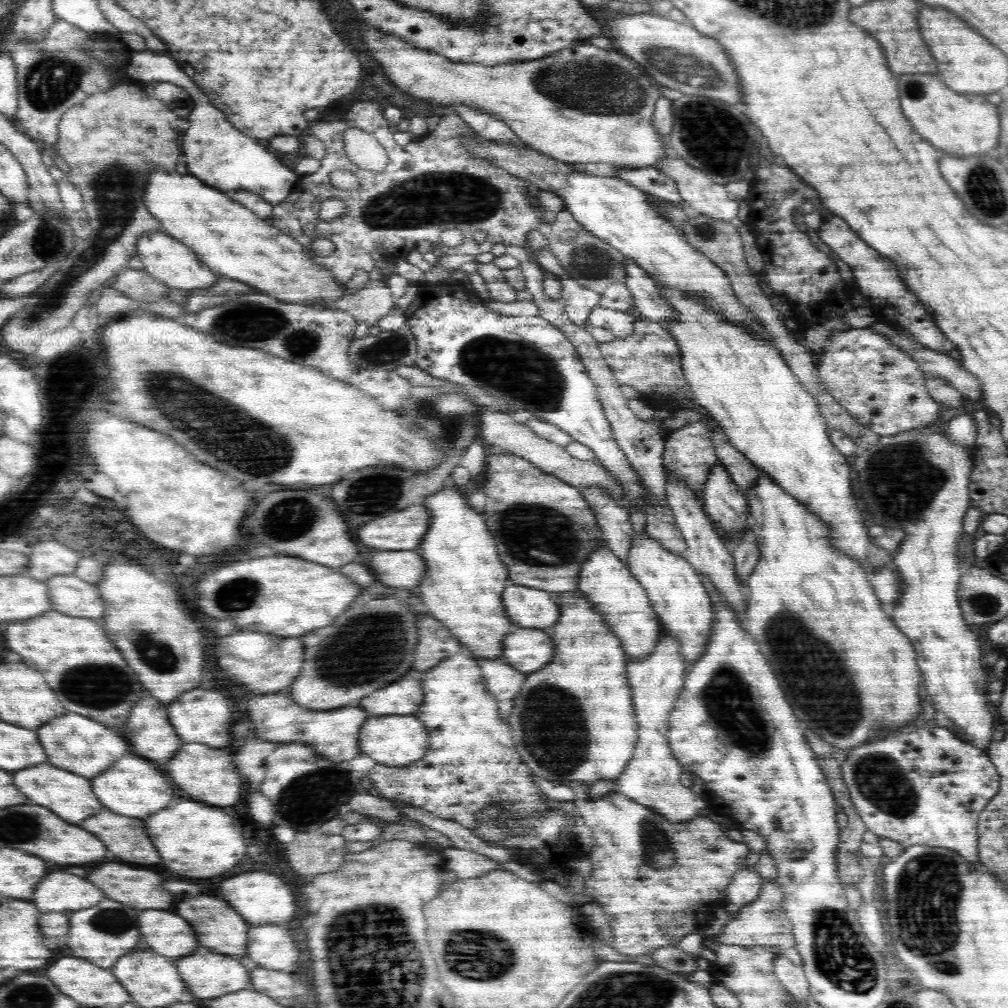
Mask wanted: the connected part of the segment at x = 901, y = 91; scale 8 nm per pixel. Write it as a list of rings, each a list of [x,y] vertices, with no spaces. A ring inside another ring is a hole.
[[[921,73],[899,75],[897,92],[903,113],[914,130],[936,148],[958,157],[992,155],[999,142],[1000,119],[994,104],[986,96],[960,94],[944,84],[941,76],[920,76]]]

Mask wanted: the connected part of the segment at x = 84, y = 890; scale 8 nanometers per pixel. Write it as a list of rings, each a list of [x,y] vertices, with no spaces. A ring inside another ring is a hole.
[[[52,872],[36,886],[32,902],[40,912],[66,913],[96,906],[102,898],[104,894],[88,880],[66,872]]]

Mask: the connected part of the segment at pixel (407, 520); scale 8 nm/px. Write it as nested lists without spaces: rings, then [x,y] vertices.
[[[412,505],[402,512],[394,512],[386,518],[377,517],[360,525],[357,538],[361,544],[380,550],[418,549],[431,522],[431,512],[422,506]]]

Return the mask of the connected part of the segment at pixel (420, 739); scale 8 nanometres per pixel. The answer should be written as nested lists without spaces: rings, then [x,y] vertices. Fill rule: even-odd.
[[[388,714],[370,716],[363,724],[359,734],[360,753],[373,758],[378,764],[386,766],[408,766],[426,756],[428,752],[428,730],[415,714]]]

